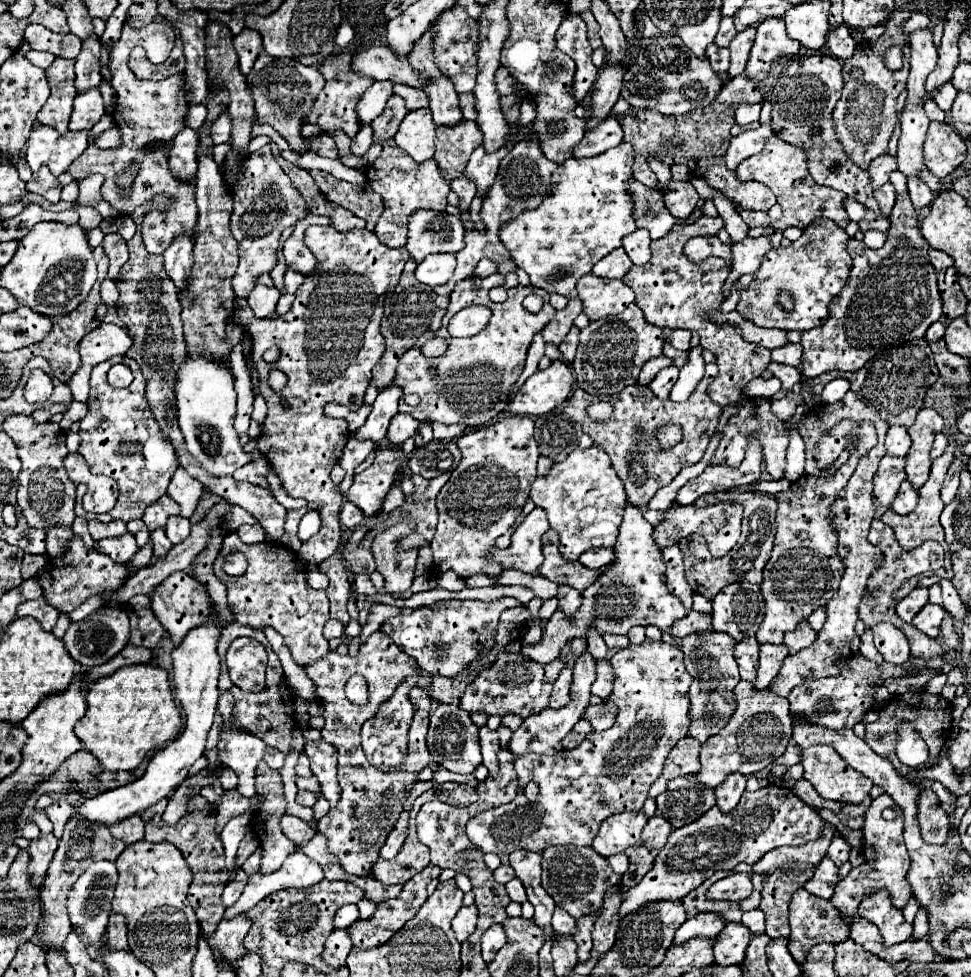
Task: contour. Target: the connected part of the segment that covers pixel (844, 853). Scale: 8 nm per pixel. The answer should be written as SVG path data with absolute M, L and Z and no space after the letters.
M834 836L834 840L830 842L830 848L828 848L828 858L842 866L846 860L848 860L848 852L850 852L850 844L846 840L842 840L840 836Z

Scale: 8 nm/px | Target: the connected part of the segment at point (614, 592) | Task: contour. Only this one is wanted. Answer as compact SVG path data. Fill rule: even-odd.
M626 502L618 544L614 548L616 558L602 574L602 578L598 578L590 588L586 588L584 600L582 600L582 612L578 612L578 620L570 624L570 620L566 620L562 612L554 612L544 626L542 640L538 644L524 646L520 650L522 658L548 664L559 656L562 648L572 638L586 636L590 624L594 624L600 634L604 632L626 634L632 626L648 626L648 624L654 624L660 630L668 630L676 620L684 618L688 610L682 606L682 602L676 596L668 592L662 550L654 544L650 532L652 532L652 524L644 520L642 510L632 502Z

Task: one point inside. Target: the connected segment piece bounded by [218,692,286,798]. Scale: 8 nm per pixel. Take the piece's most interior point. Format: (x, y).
(238, 750)

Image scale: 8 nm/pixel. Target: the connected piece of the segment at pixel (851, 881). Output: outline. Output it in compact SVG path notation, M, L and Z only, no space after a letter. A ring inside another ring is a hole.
M886 794L878 796L870 808L866 810L866 816L864 816L864 844L862 844L862 850L864 850L864 856L866 856L866 862L858 868L852 868L848 872L848 876L844 880L840 880L838 888L836 888L836 894L834 898L830 900L844 916L856 916L856 910L858 910L858 904L864 896L868 896L870 892L878 890L878 888L886 888L892 892L892 902L896 908L904 908L904 904L910 900L912 896L912 890L910 890L910 884L906 880L906 872L910 868L910 858L908 858L908 850L906 850L906 844L902 840L902 826L904 826L904 816L898 808L898 804L894 804L894 800ZM884 808L894 808L896 810L896 818L894 820L884 820L882 818L882 810Z

